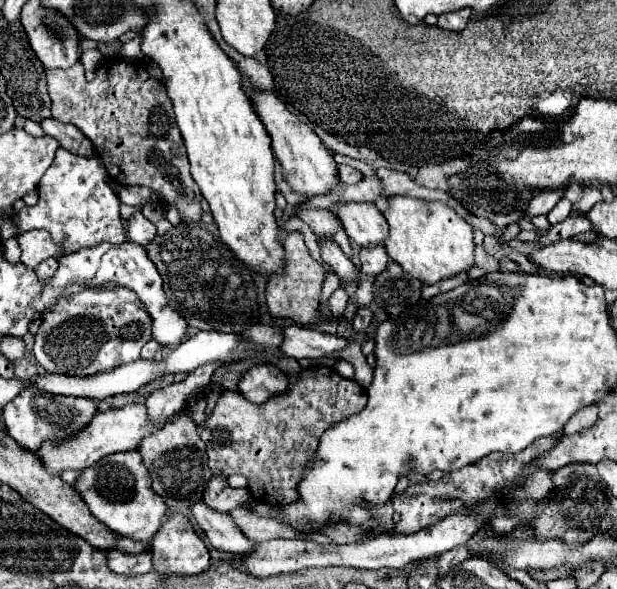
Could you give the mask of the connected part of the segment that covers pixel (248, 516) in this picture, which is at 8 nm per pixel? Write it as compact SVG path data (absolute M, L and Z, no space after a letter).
M236 507L230 517L234 519L234 523L246 533L250 535L252 539L256 541L266 541L266 539L302 539L313 540L316 543L327 545L332 543L332 540L325 535L319 533L300 533L292 527L286 527L286 525L280 525L276 523L274 519L264 519L264 517L258 517L256 513L252 513L248 507Z

